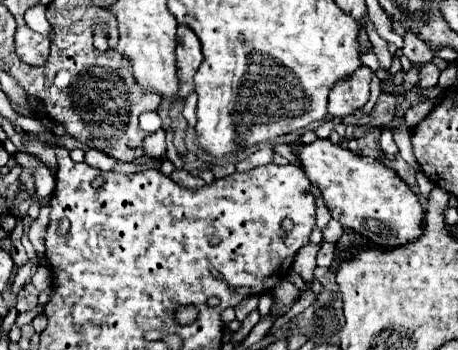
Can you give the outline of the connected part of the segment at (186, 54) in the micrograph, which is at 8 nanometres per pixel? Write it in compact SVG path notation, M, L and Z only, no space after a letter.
M178 26L178 46L176 46L176 62L178 62L178 78L180 78L180 98L186 98L194 90L194 74L202 64L202 50L198 36L188 26Z

